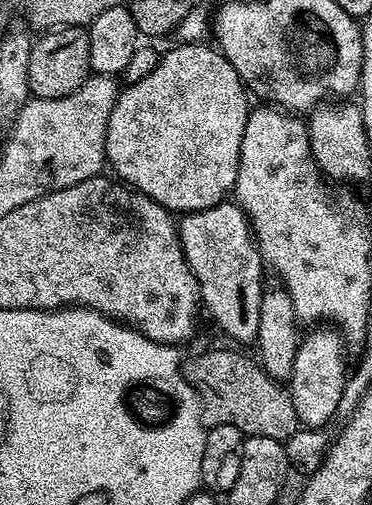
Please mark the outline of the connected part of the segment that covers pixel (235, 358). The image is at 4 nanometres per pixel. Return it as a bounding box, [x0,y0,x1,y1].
[182,347,302,442]

